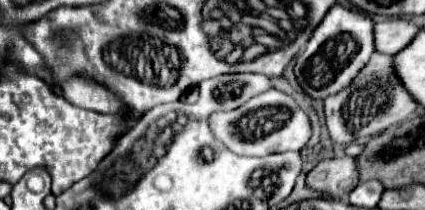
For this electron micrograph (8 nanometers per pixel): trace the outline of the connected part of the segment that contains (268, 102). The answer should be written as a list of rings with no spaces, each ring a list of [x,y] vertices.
[[[273,88],[253,96],[235,110],[213,112],[209,116],[209,126],[215,138],[223,142],[227,150],[239,156],[269,156],[287,150],[301,150],[311,136],[311,124],[307,114],[295,104],[291,96]]]

